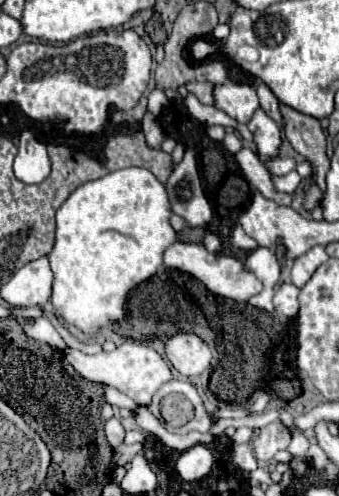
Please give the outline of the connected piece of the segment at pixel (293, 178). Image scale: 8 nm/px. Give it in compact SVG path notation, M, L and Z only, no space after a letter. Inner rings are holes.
M293 170L293 172L285 174L285 176L271 176L271 180L273 180L273 186L275 186L275 190L277 190L277 192L293 194L293 192L297 190L297 186L301 184L301 180L303 180L303 178Z

